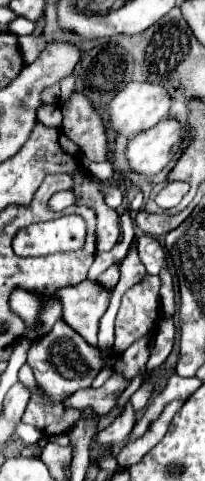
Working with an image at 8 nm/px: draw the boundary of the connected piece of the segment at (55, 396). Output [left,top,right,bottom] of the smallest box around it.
[21,320,105,436]

